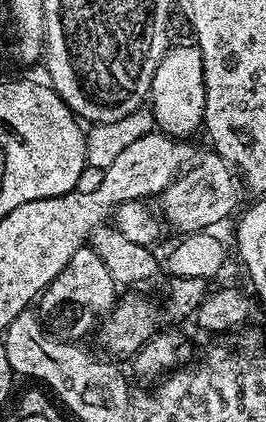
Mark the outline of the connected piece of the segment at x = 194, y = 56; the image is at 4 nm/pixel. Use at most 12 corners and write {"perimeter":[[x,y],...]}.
{"perimeter":[[196,44],[166,49],[149,97],[156,128],[189,137],[205,120]]}

